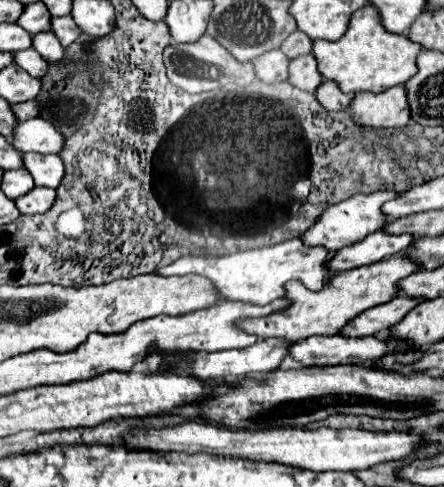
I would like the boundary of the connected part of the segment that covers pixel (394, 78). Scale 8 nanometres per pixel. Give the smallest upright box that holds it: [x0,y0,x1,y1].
[313,4,421,92]

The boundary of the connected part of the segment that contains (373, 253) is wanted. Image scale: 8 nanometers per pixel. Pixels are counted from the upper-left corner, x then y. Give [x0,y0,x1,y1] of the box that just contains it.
[327,230,413,274]

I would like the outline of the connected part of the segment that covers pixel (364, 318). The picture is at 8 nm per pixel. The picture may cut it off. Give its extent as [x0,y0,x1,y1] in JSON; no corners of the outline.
[339,296,419,336]

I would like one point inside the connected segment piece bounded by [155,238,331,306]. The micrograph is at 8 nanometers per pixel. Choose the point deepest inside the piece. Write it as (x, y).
(257, 276)

